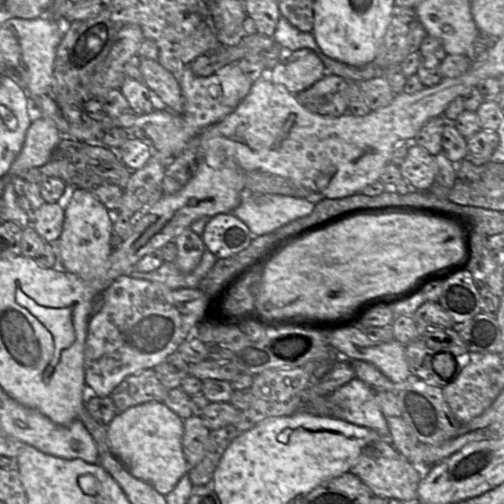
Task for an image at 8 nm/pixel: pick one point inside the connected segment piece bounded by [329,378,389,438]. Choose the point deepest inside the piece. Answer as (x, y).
(354, 402)

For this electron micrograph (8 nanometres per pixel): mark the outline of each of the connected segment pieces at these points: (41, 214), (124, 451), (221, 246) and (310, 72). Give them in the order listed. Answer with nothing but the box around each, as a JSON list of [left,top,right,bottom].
[[31,200,64,244],[106,401,190,496],[201,213,253,259],[266,48,328,95]]

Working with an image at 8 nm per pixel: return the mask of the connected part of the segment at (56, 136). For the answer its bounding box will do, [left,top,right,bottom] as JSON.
[9,117,61,176]

